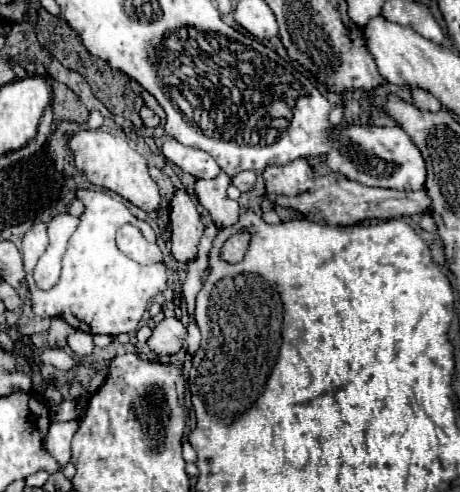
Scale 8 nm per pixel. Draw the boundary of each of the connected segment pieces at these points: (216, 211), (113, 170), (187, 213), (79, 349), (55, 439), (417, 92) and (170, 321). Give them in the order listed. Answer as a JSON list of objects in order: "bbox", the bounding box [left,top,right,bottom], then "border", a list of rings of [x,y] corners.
[{"bbox":[194,172,240,228],"border":[[[222,172],[214,180],[198,178],[194,182],[194,194],[196,194],[198,202],[206,208],[206,212],[210,214],[210,218],[214,220],[214,224],[218,228],[232,226],[240,218],[240,204],[236,200],[228,198],[226,193],[228,180],[230,180],[230,176]]]},{"bbox":[68,128,160,212],"border":[[[102,128],[98,130],[80,130],[78,134],[68,138],[68,148],[74,154],[76,168],[96,186],[108,188],[122,198],[130,200],[138,208],[146,212],[154,212],[160,206],[160,192],[156,182],[148,174],[148,164],[142,154],[138,154],[124,138],[114,136]]]},{"bbox":[170,190,204,264],"border":[[[178,190],[170,202],[170,226],[172,226],[172,256],[188,264],[196,260],[198,242],[204,232],[200,214],[194,206],[192,196],[186,190]]]},{"bbox":[67,330,94,356],"border":[[[76,330],[72,336],[68,337],[67,342],[70,349],[78,356],[86,356],[94,348],[92,336],[88,332],[82,332],[82,330]]]},{"bbox":[44,420,78,466],"border":[[[78,420],[70,422],[52,422],[44,440],[46,452],[50,452],[64,466],[70,460],[70,442],[74,432],[78,430]]]},{"bbox":[412,88,442,112],"border":[[[412,88],[412,100],[420,110],[428,110],[428,112],[438,112],[442,108],[442,104],[426,90],[422,88]]]},{"bbox":[148,318,186,358],"border":[[[164,318],[160,324],[156,324],[152,336],[148,338],[148,348],[166,358],[176,354],[184,346],[186,338],[186,326],[178,318]]]}]

